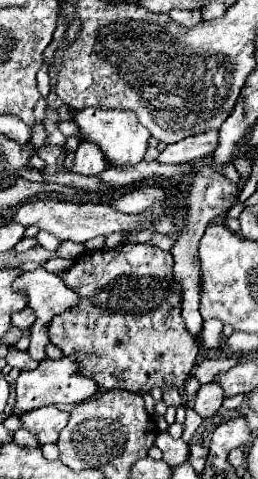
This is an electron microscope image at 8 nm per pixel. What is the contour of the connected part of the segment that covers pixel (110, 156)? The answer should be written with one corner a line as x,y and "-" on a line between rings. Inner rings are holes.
85,108
75,114
75,124
81,130
85,140
99,144
111,166
133,166
143,160
147,150
147,140
151,138
149,130
137,122
137,116
131,110
107,110
107,108

